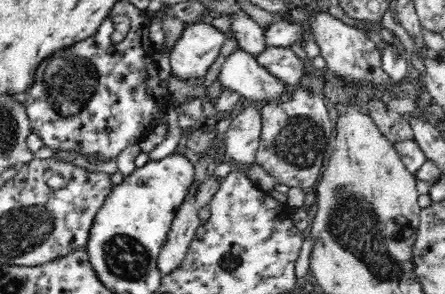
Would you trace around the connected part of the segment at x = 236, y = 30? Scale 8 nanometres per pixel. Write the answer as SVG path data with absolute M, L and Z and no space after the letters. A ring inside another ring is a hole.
M242 10L226 14L226 16L231 20L230 27L232 34L237 38L238 48L254 56L260 54L266 47L262 36L263 28Z

